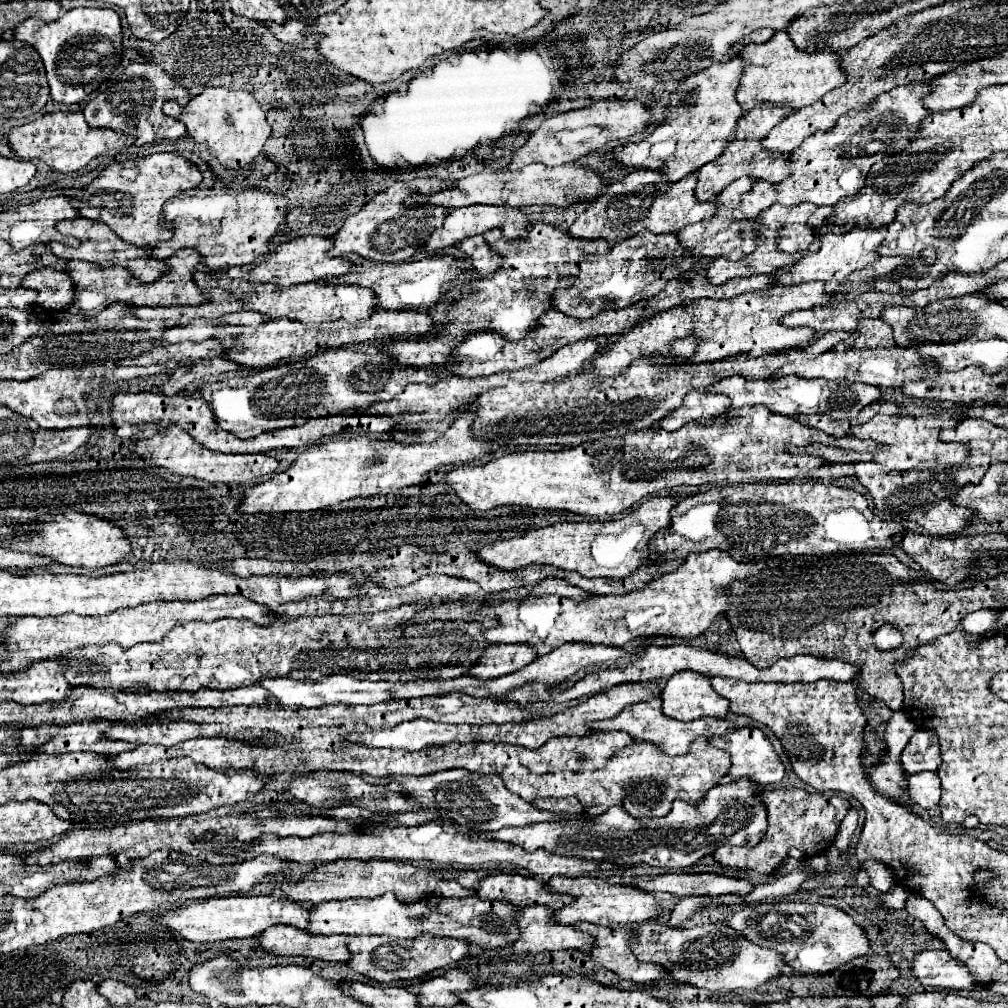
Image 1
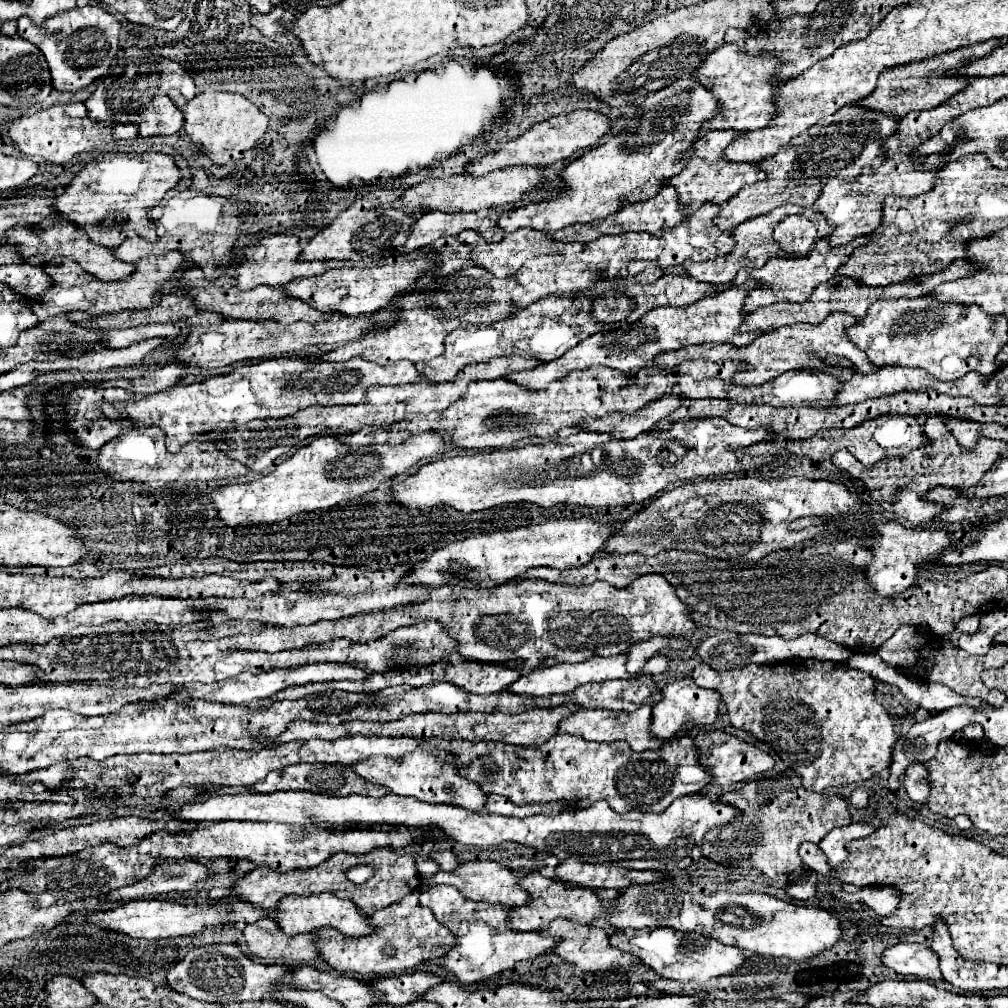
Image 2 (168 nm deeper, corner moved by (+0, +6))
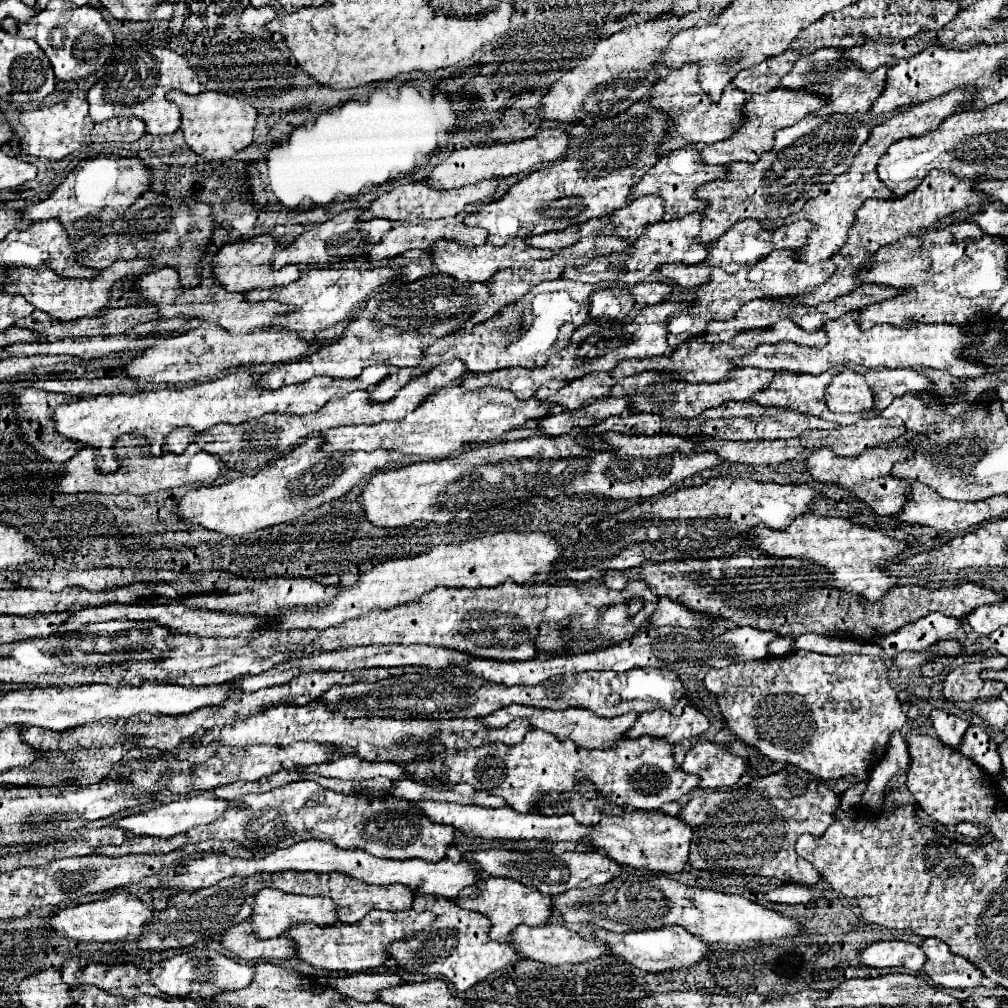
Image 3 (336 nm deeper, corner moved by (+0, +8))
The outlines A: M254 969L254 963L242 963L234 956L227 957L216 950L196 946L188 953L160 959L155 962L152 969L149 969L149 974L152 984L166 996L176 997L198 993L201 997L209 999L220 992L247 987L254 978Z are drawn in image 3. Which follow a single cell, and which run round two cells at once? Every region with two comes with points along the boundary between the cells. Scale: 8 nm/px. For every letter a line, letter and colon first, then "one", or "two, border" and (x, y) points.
A: one

